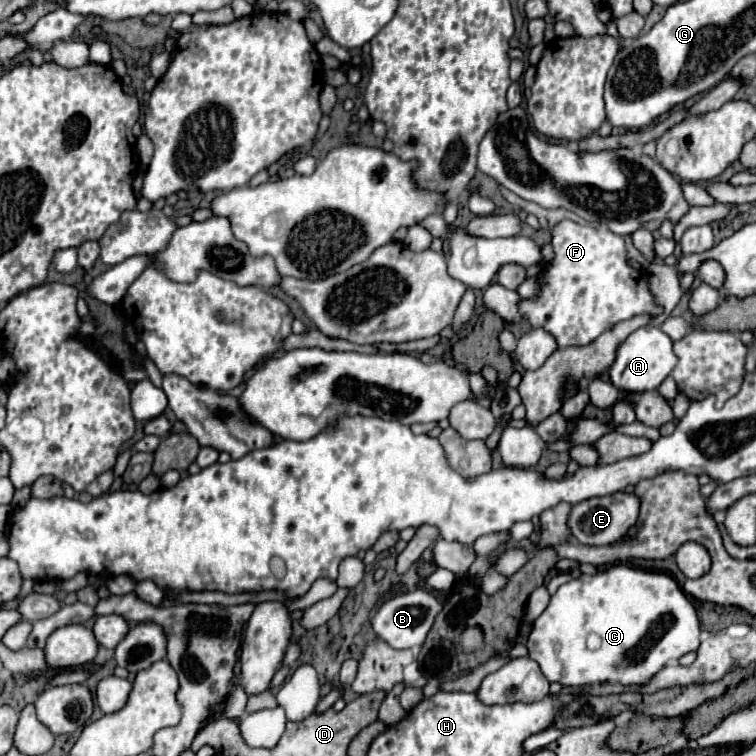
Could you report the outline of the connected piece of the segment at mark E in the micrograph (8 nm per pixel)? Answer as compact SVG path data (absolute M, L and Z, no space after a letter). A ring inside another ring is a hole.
M612 493L606 497L592 497L586 501L580 501L570 511L570 531L582 545L610 545L624 537L624 533L638 521L640 511L640 499L634 493Z

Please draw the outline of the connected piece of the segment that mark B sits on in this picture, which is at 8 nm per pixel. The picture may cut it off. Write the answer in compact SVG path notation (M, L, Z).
M416 587L414 591L386 599L380 605L380 609L370 617L370 625L372 625L372 631L376 633L376 637L384 639L394 649L420 647L434 623L434 617L438 615L438 609L442 609L442 603L424 587Z

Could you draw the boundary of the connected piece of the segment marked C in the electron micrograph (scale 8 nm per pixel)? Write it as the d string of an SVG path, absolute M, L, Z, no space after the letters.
M612 565L606 571L600 571L598 575L582 575L578 579L572 579L570 583L564 583L550 599L550 605L546 607L546 611L534 621L534 629L530 633L528 639L528 651L530 657L540 665L544 677L552 683L558 681L562 685L592 685L592 683L622 683L622 685L644 685L648 683L664 665L668 659L680 659L682 655L696 651L700 647L700 623L698 623L698 615L694 605L686 599L684 591L678 587L678 583L666 575L666 573L652 573L652 571L642 571L642 569L634 569L628 565Z

